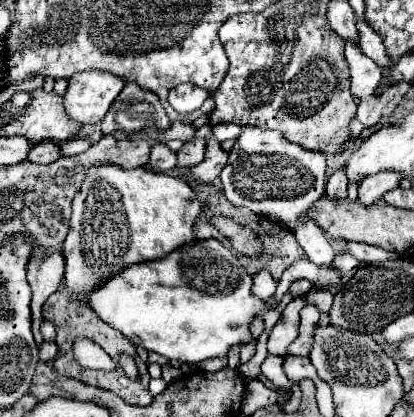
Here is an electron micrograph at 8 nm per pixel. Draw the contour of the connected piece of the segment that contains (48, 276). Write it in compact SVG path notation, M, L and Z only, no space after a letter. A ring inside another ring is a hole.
M62 251L58 253L34 253L28 267L28 283L32 287L32 333L36 339L36 345L40 347L44 343L40 335L40 323L42 323L42 305L44 301L58 289L58 283L64 275L64 257Z

